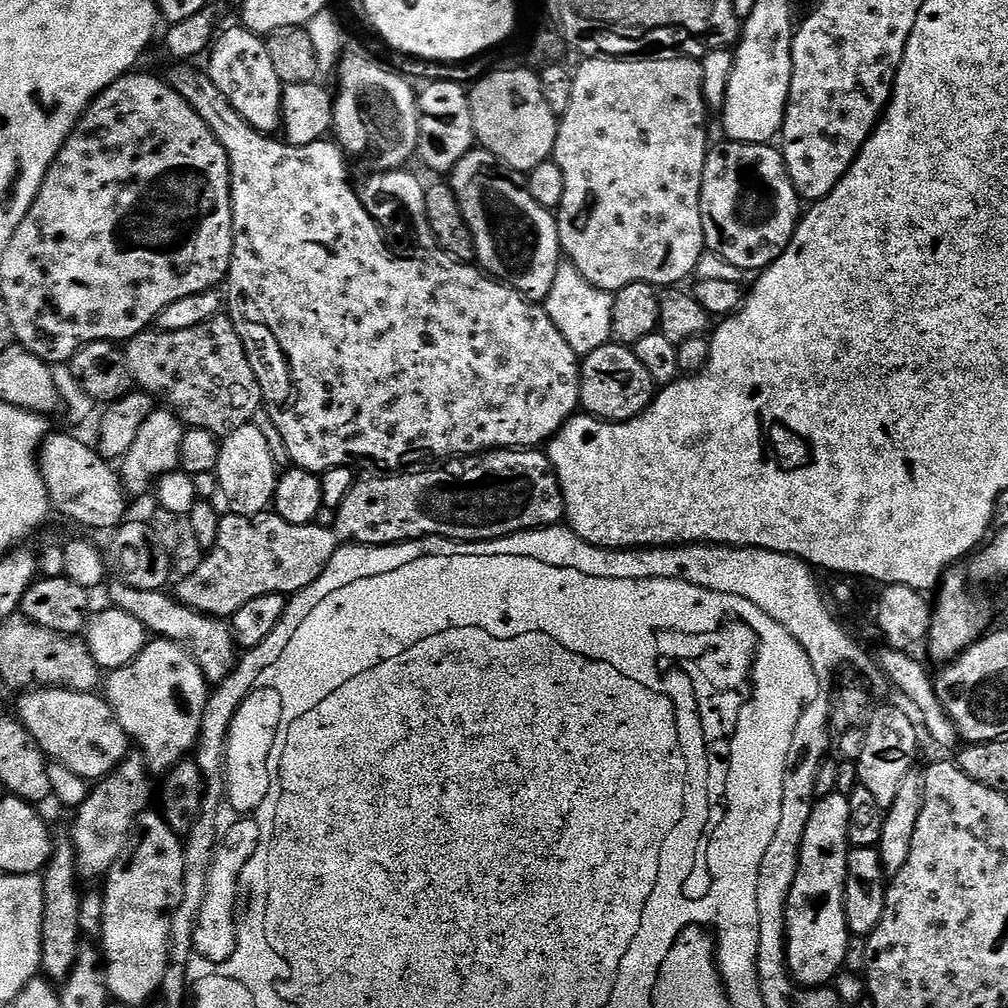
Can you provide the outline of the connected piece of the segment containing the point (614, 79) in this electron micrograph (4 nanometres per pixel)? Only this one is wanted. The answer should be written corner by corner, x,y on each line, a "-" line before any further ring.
588,58
584,65
575,69
572,81
574,91
570,97
570,107
566,114
559,117
556,129
556,151
554,159
562,170
566,191
558,209
560,225
560,246
563,255
580,271
582,278
602,290
615,294
630,282
646,282
657,286
676,286
679,280
695,273
700,266
700,256
706,251
700,195
704,167
708,161
708,115
710,109
704,100
702,90
702,66
696,58
683,60
657,60
655,58

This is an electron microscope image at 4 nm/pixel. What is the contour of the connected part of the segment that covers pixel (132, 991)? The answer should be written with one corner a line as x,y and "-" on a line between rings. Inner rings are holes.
149,810
136,819
136,831
128,842
128,851
108,871
106,883
108,885
102,888
104,925
101,934
108,990
124,1004
144,1004
164,987
162,970
170,967
164,954
172,952
172,920
184,897
184,844
159,811

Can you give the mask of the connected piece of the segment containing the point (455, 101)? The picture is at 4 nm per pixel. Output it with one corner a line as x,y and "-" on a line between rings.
454,82
425,83
423,88
418,96
420,102
418,160
432,172
448,174
454,166
458,166
458,162
462,162
462,158
466,158
466,154
471,152
477,143
470,92
465,85

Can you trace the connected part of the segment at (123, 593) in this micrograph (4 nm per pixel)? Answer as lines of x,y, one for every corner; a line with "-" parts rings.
117,578
112,582
112,585
111,583
107,585
108,596
112,599
109,600
111,607
120,608
126,614
138,618
138,622
142,622
144,631
153,637
179,644
190,654
198,670
202,670
204,679
209,685
219,686
226,678
230,678
238,663
238,649
231,627
223,619
187,608
169,593
168,597
167,591
164,590
138,590

